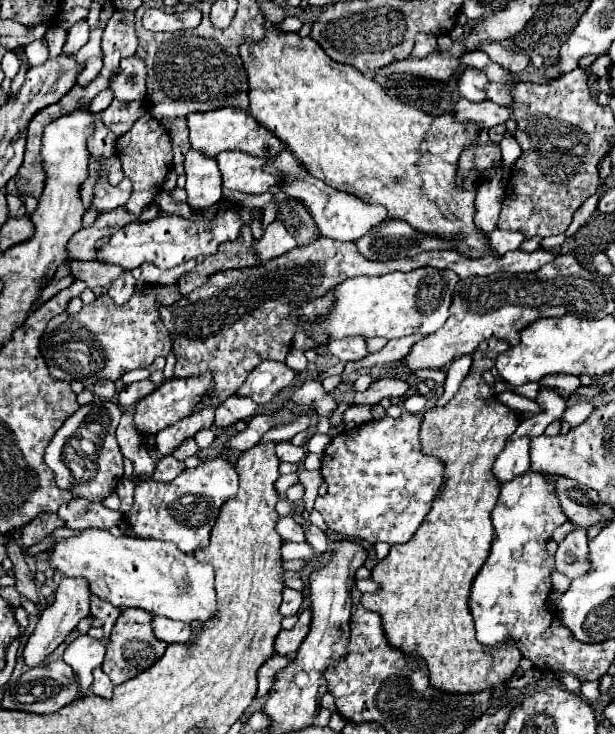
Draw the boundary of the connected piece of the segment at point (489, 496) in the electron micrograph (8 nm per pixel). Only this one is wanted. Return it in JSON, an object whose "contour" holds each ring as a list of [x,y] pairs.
{"contour":[[[482,341],[482,345],[478,345],[472,355],[472,369],[462,381],[458,393],[444,407],[432,407],[424,413],[420,425],[422,453],[442,461],[444,483],[438,491],[438,497],[432,501],[430,513],[424,517],[420,529],[412,535],[412,539],[400,545],[392,545],[390,553],[372,569],[370,579],[374,579],[380,589],[376,593],[362,593],[360,597],[364,609],[376,611],[382,617],[384,637],[390,647],[402,651],[404,655],[418,655],[426,661],[430,687],[454,695],[472,695],[490,689],[492,695],[498,695],[498,699],[508,693],[508,679],[516,677],[522,653],[514,649],[514,645],[502,645],[502,649],[478,645],[474,637],[474,621],[468,611],[468,591],[474,575],[490,553],[490,543],[494,537],[490,513],[498,499],[500,487],[490,469],[498,453],[504,449],[506,439],[520,423],[516,411],[492,399],[494,389],[488,387],[482,379],[482,371],[492,369],[498,353],[506,349],[508,345],[504,341]]]}

